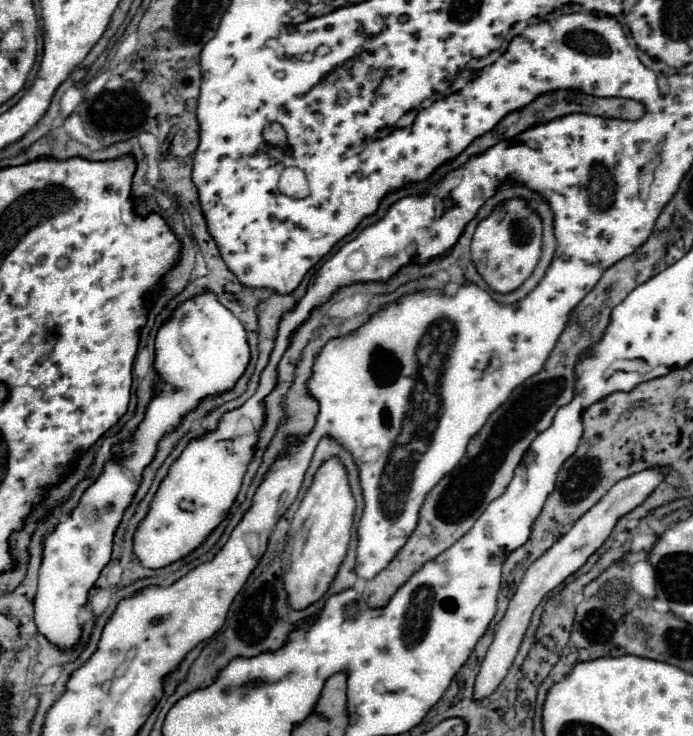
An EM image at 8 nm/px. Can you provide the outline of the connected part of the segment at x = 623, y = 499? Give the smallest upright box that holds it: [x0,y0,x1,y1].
[473,466,667,700]

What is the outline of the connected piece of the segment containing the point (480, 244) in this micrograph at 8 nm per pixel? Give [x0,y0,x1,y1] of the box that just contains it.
[471,198,543,294]

